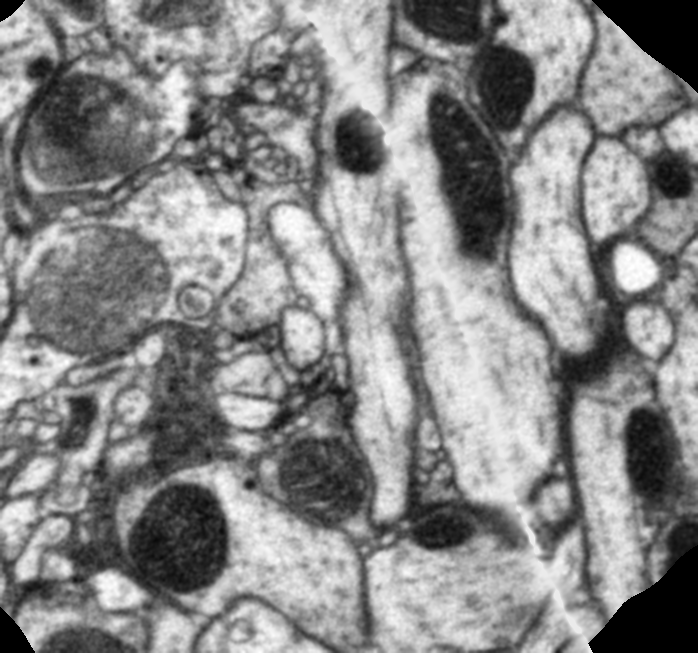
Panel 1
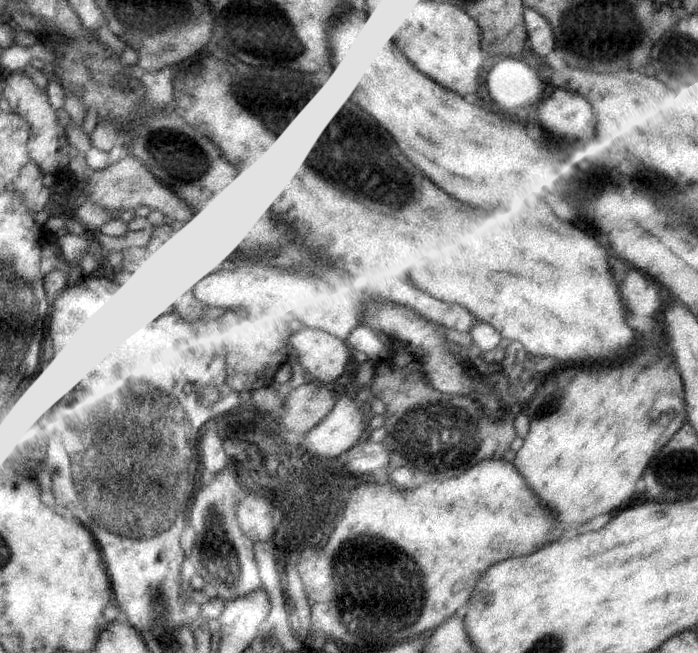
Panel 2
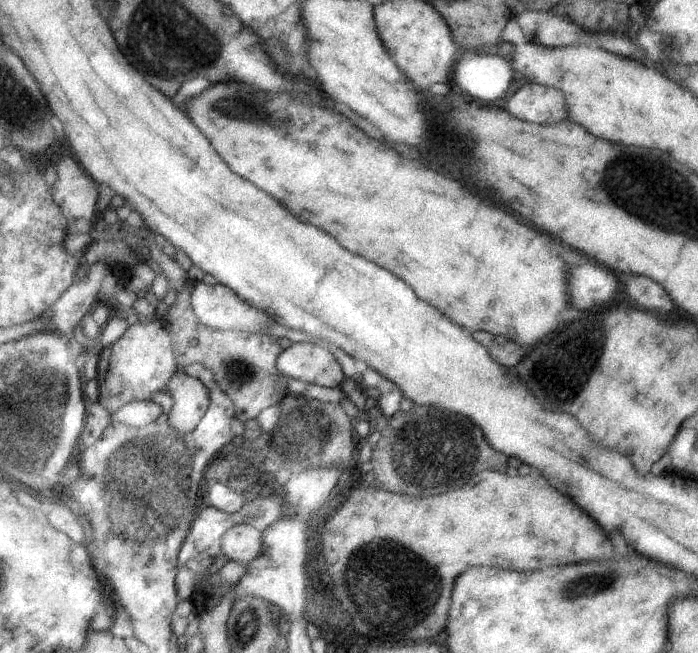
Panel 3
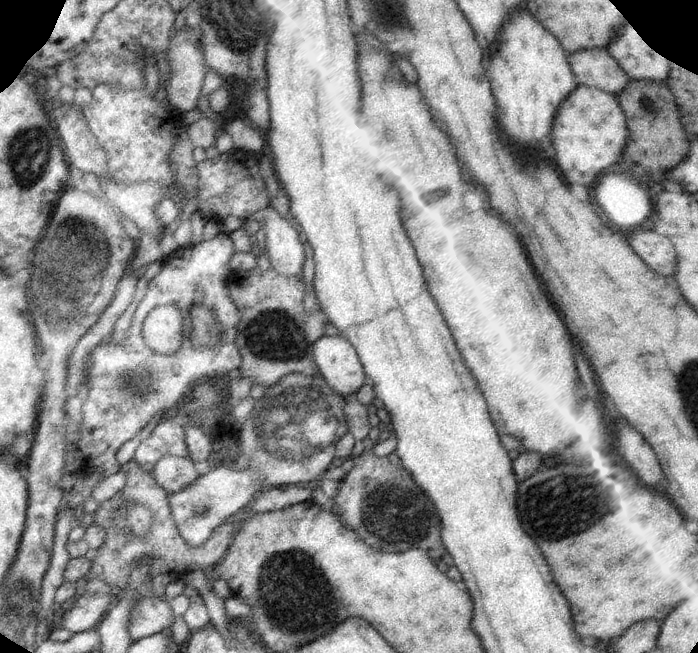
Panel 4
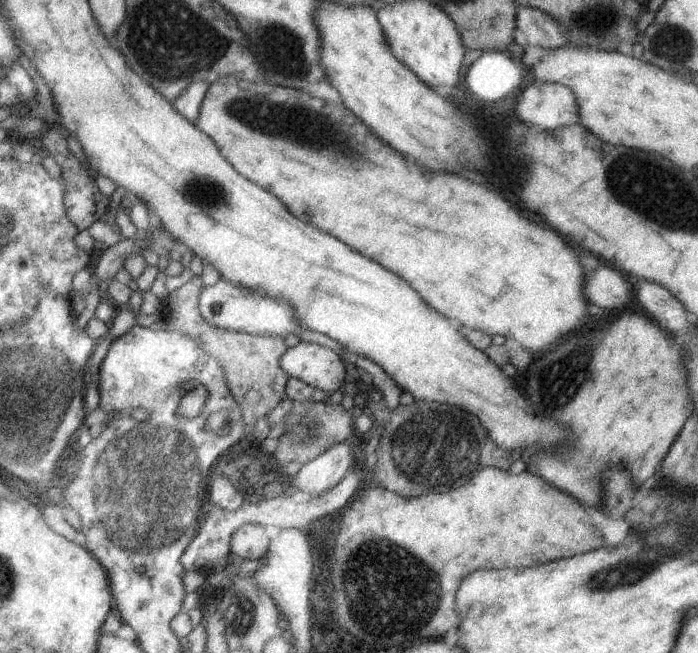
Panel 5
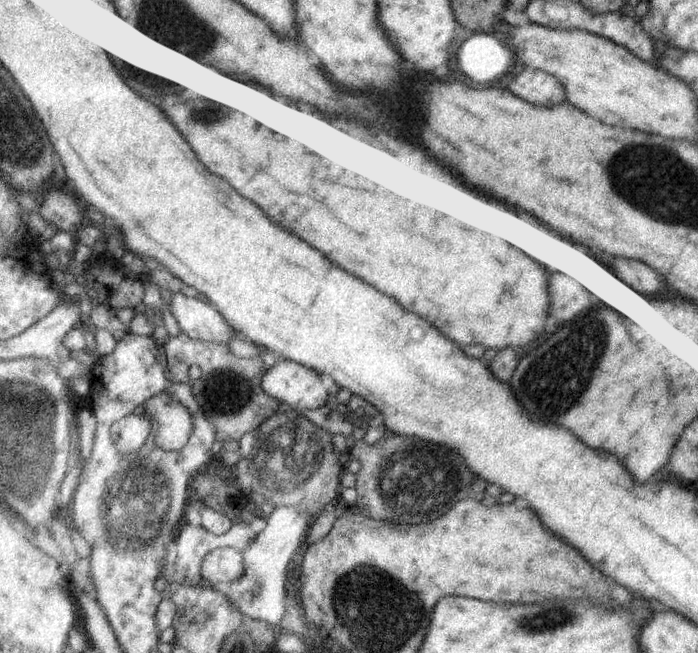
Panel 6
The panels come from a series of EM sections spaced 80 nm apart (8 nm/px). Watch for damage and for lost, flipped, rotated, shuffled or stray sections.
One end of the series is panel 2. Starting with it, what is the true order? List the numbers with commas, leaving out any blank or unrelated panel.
2, 1, 5, 3, 6, 4

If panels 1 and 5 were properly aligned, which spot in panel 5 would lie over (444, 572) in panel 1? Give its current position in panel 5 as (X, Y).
(588, 417)

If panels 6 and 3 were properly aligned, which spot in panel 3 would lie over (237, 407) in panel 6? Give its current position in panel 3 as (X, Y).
(248, 387)

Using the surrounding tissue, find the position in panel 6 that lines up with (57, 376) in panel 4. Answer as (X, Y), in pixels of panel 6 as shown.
(59, 551)

